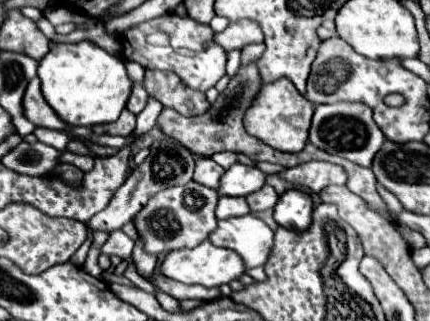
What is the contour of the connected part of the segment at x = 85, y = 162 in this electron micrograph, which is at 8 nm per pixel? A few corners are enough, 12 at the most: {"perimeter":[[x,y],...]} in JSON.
{"perimeter":[[65,150],[59,162],[72,164],[88,172],[94,164],[92,156]]}

